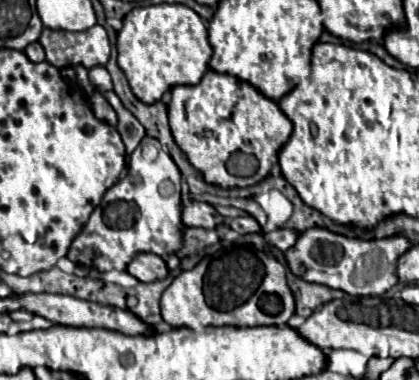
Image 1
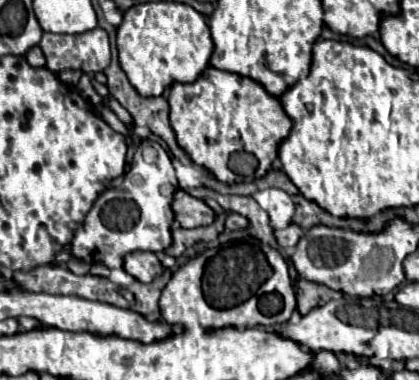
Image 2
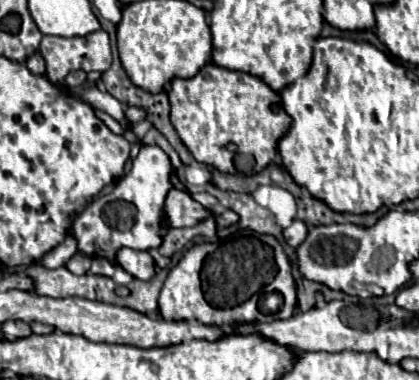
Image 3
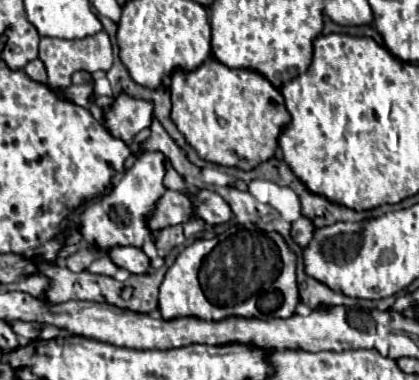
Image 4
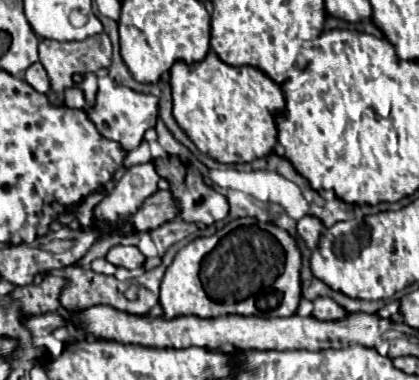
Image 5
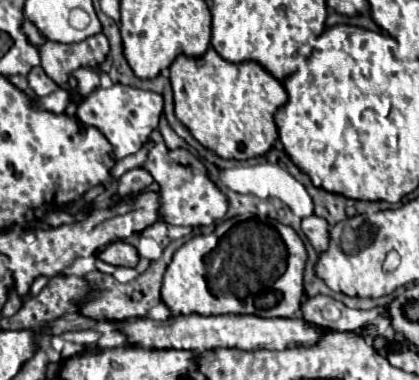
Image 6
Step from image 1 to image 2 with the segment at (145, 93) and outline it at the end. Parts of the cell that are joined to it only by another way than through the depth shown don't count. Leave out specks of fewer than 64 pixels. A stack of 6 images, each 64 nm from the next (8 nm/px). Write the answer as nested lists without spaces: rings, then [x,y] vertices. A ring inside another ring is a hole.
[[[182,2],[136,4],[124,12],[124,22],[118,28],[120,66],[140,96],[162,96],[164,88],[174,82],[198,80],[200,72],[208,68],[212,48],[204,16]]]

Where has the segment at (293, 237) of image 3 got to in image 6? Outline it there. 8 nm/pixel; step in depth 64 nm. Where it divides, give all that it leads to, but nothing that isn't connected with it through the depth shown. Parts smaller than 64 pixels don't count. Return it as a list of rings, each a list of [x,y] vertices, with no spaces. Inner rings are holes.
[[[308,216],[302,220],[302,232],[310,240],[316,252],[324,252],[328,248],[328,222],[320,220],[320,216]]]

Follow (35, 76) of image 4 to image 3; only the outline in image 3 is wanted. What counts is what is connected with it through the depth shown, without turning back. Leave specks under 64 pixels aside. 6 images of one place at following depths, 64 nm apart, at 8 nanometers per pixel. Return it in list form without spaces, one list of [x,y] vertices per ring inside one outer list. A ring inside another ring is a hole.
[[[34,52],[34,54],[26,60],[26,66],[28,66],[34,74],[44,74],[44,68],[46,68],[44,58],[40,56],[40,52]]]

